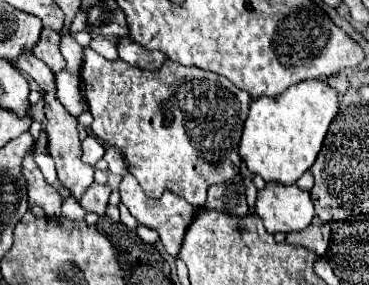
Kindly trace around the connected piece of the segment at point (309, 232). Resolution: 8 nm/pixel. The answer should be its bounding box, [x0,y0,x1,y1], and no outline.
[287,225,331,255]

